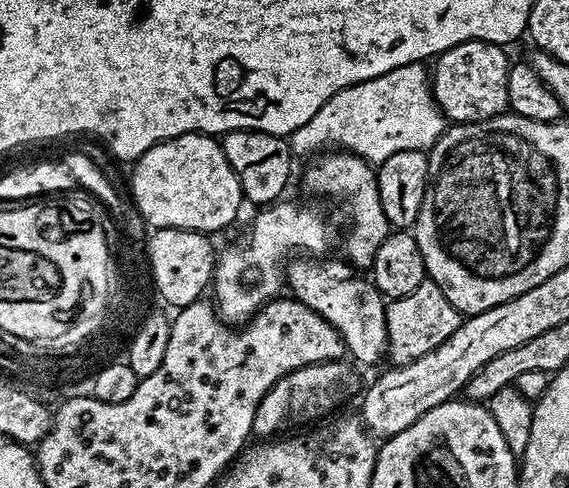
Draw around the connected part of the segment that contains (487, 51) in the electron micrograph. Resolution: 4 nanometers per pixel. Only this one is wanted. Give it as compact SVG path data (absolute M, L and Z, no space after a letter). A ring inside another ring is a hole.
M463 41L435 58L430 69L432 97L445 118L452 123L485 121L509 112L508 71L510 60L505 46L489 41Z

